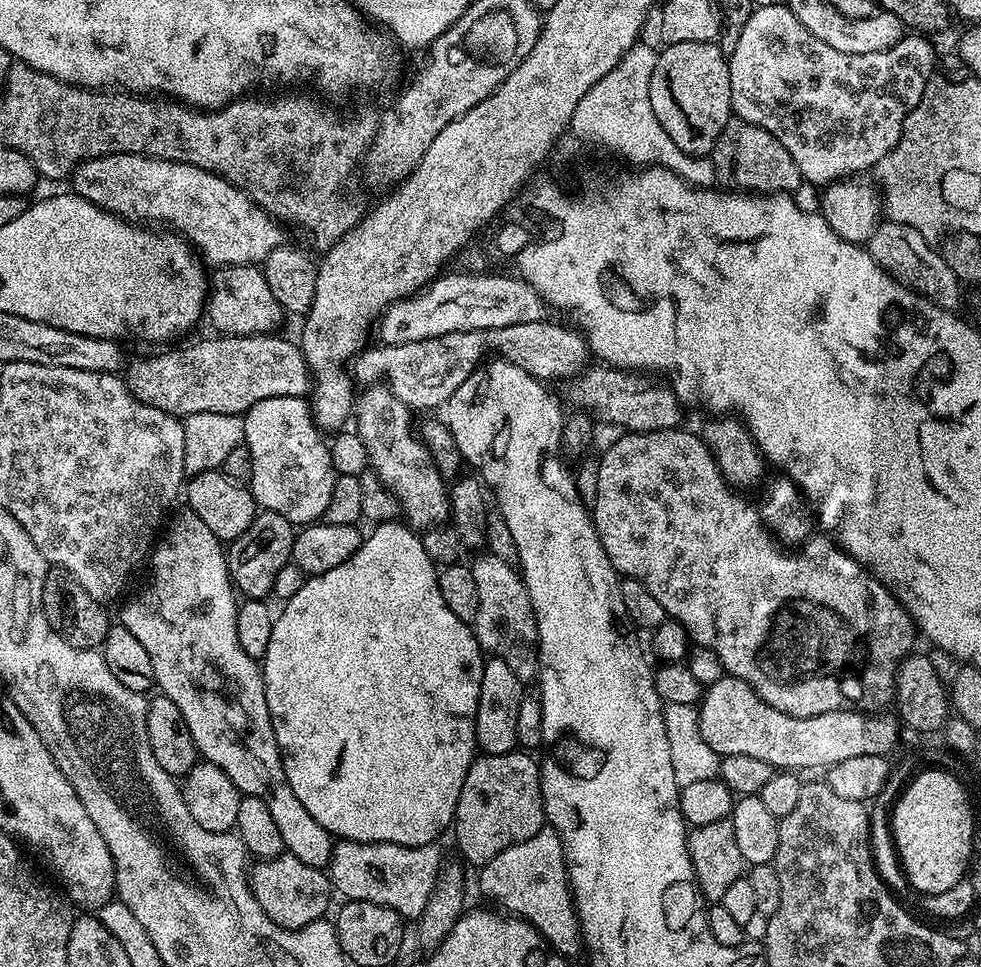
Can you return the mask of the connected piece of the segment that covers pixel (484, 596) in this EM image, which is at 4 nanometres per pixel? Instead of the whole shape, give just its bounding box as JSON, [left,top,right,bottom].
[470,554,538,681]

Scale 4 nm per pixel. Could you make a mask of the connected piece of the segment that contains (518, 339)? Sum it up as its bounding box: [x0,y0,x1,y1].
[350,318,589,410]

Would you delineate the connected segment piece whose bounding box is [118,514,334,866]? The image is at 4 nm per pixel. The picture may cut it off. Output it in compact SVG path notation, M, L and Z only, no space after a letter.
M183 515L172 525L167 525L168 533L166 528L159 537L158 546L151 549L152 581L121 610L119 623L124 624L126 630L130 630L130 634L142 642L142 646L146 646L146 654L150 654L150 662L154 666L155 687L168 696L178 710L182 710L182 718L186 718L186 726L190 726L197 753L207 763L221 768L240 793L262 798L262 802L266 802L270 815L282 833L287 855L298 858L298 862L303 864L327 865L332 858L334 837L331 832L318 826L318 822L314 822L310 810L298 802L290 782L286 782L286 770L282 766L270 710L266 706L261 665L252 660L238 642L238 596L228 577L225 545L206 527L202 518Z

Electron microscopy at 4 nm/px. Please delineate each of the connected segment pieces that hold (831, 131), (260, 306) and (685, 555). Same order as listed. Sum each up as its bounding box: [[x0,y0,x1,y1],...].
[[728,2,932,186],[206,264,286,336],[590,427,918,716]]

